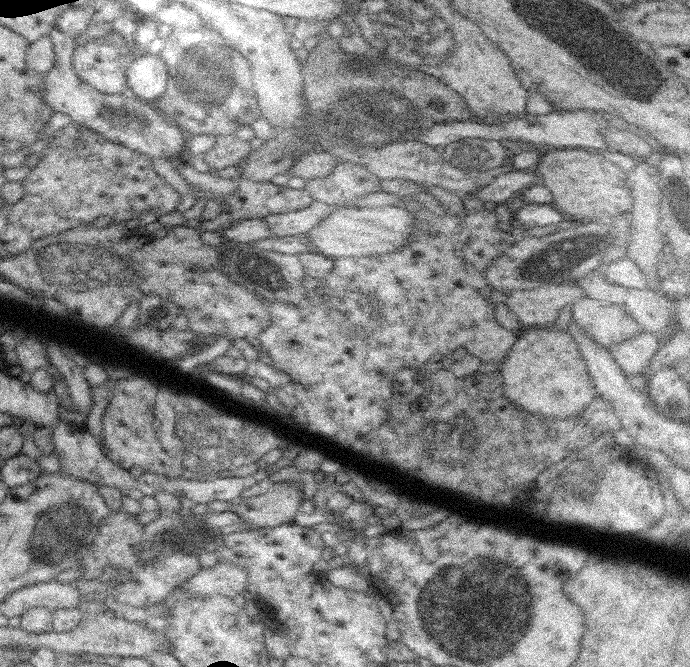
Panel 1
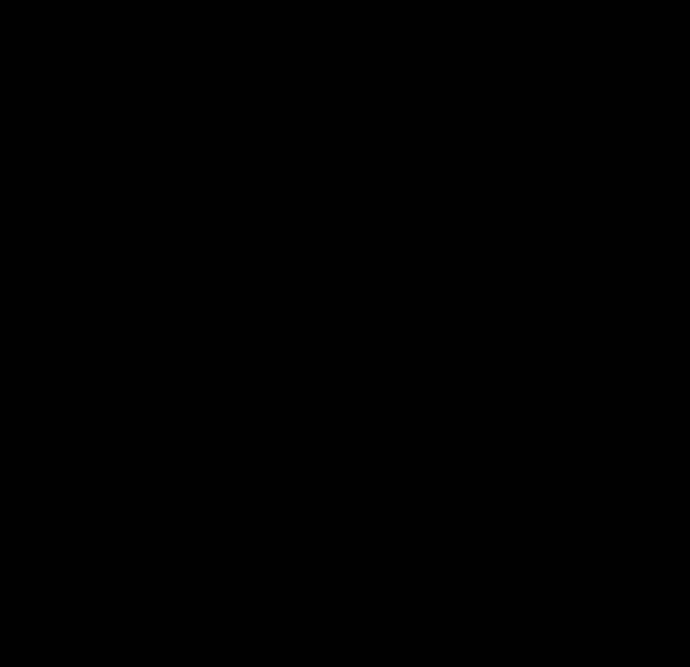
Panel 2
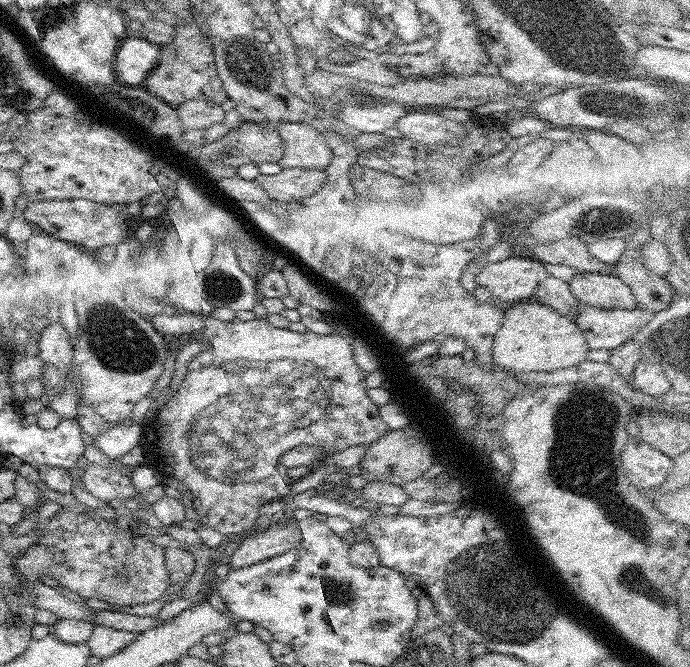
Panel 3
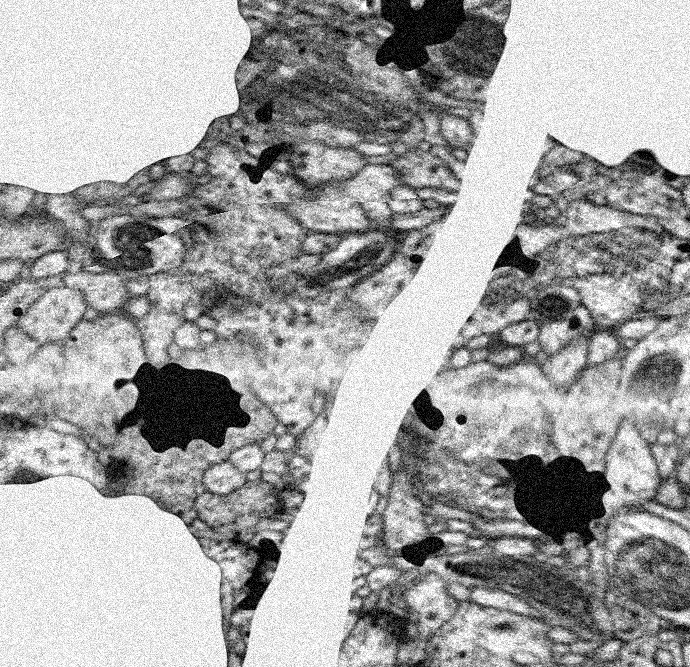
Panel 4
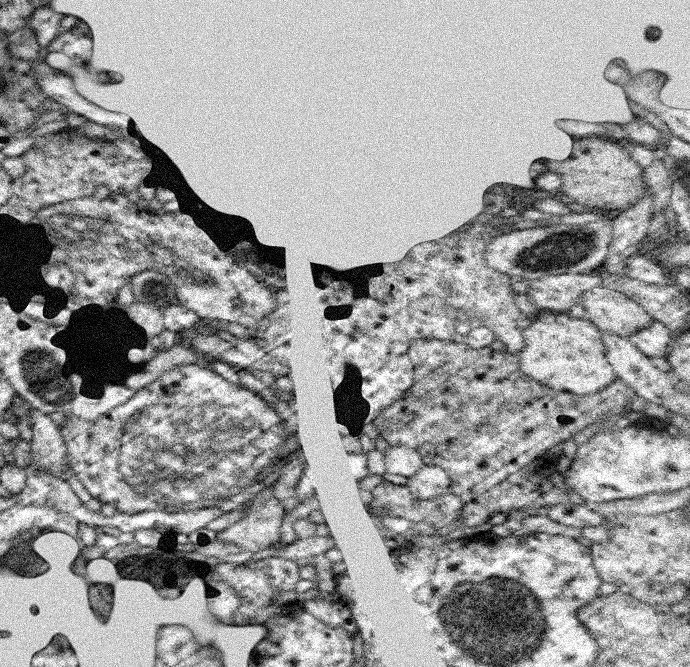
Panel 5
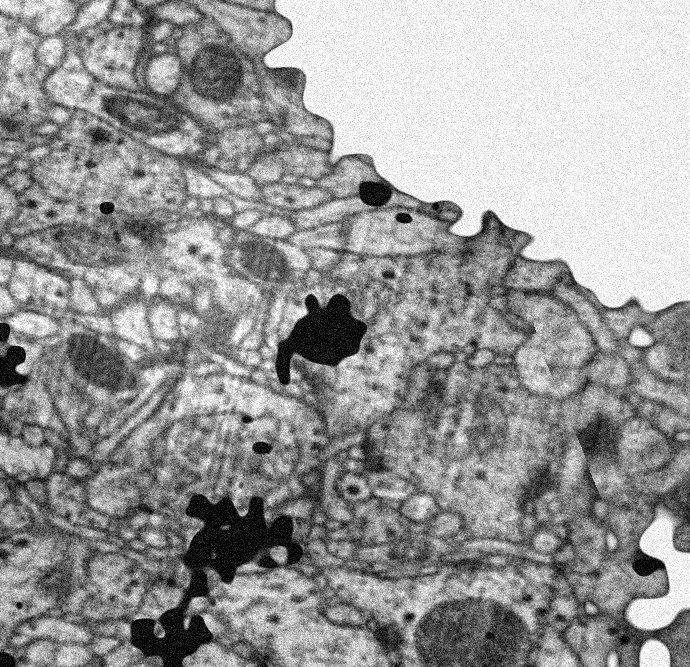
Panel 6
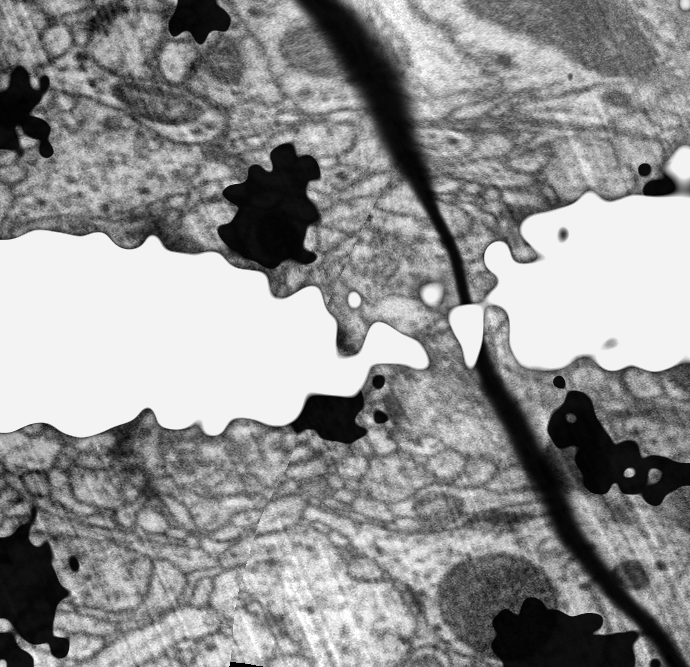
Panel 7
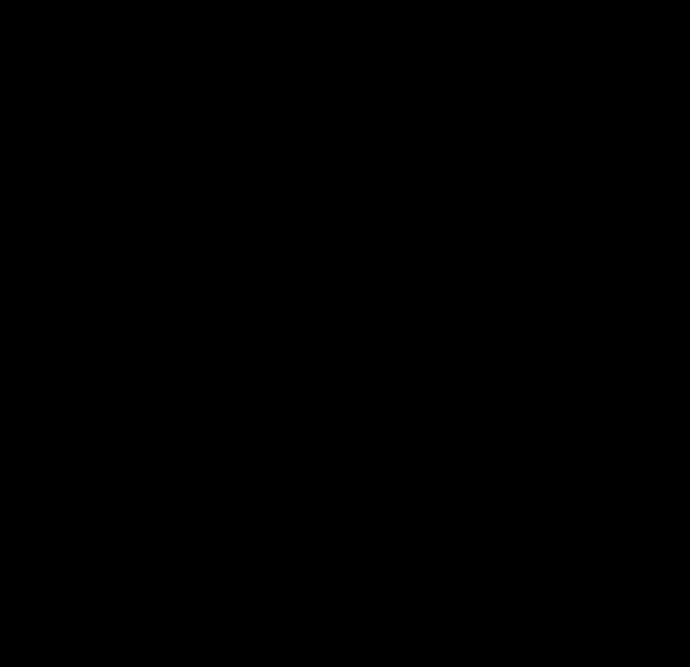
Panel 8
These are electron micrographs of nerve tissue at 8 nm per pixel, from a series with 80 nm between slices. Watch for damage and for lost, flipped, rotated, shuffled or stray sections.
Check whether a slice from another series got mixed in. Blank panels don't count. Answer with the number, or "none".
none

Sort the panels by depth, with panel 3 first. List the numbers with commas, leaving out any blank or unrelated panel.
3, 7, 6, 1, 5, 4

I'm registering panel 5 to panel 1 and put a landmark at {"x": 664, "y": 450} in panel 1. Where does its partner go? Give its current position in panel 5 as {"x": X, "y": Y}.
{"x": 688, "y": 418}

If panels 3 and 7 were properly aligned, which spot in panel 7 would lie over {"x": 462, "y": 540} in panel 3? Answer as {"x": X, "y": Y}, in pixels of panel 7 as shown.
{"x": 458, "y": 557}

